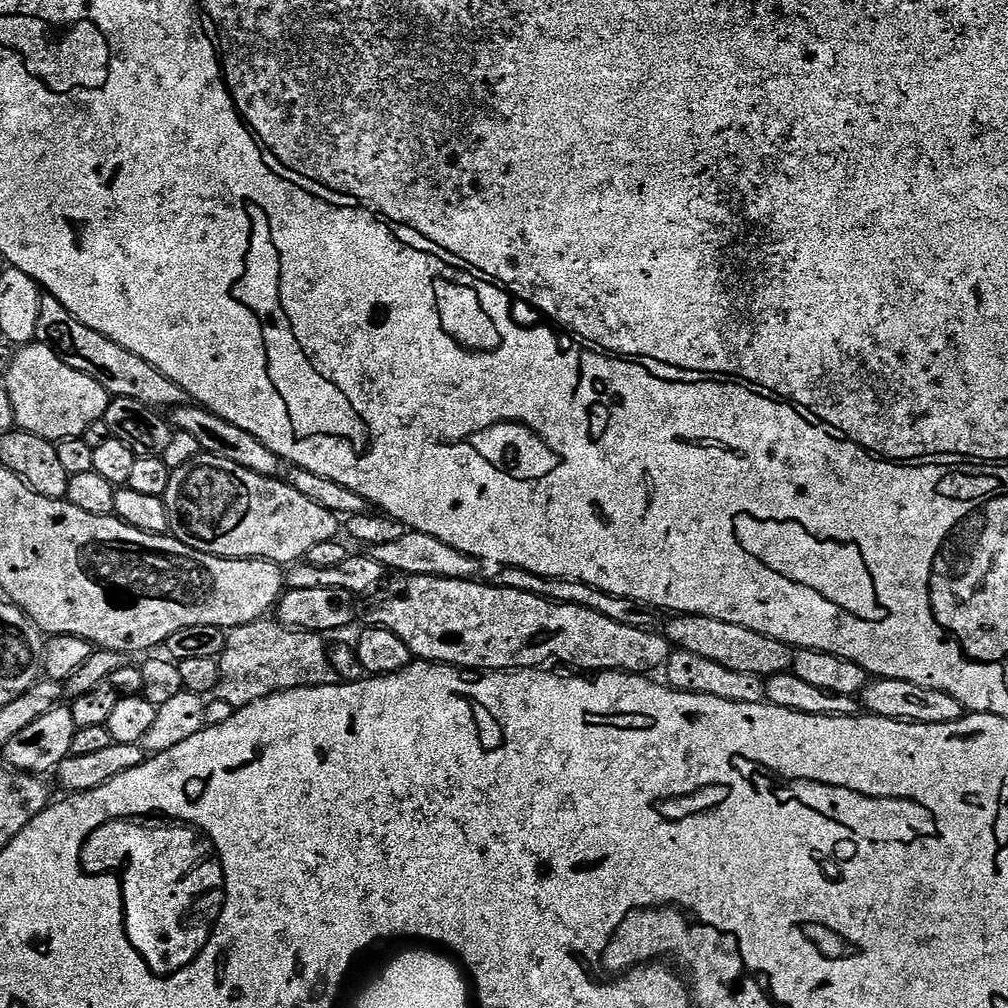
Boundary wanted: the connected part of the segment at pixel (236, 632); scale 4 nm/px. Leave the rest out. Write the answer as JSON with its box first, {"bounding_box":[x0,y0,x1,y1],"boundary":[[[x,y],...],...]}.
{"bounding_box":[215,618,337,710],"boundary":[[[261,618],[231,629],[224,641],[224,651],[218,657],[220,681],[215,695],[235,710],[270,694],[337,683],[330,648],[327,643],[324,645],[324,640],[321,633],[285,628],[272,618]]]}

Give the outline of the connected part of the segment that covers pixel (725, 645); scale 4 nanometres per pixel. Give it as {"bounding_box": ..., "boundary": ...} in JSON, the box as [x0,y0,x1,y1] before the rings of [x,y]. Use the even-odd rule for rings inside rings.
{"bounding_box":[663,614,794,678],"boundary":[[[676,614],[665,628],[663,635],[668,637],[669,645],[676,650],[690,650],[690,654],[698,654],[702,658],[710,658],[710,662],[718,662],[730,670],[742,670],[742,674],[754,674],[765,678],[774,674],[782,674],[789,671],[794,659],[794,649],[791,644],[783,644],[766,634],[758,634],[754,630],[746,630],[746,626],[734,626],[734,622],[722,622],[718,618],[706,618],[705,616],[686,616]]]}

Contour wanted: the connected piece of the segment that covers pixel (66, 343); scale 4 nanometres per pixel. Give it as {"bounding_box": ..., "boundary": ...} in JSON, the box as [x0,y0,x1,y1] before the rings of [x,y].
{"bounding_box":[36,294,189,410],"boundary":[[[44,294],[40,301],[42,310],[38,310],[36,340],[50,346],[50,350],[54,350],[66,366],[94,378],[94,382],[102,385],[109,397],[138,398],[138,402],[146,402],[157,410],[171,410],[189,403],[186,390],[182,390],[178,382],[170,382],[166,374],[150,366],[150,362],[138,358],[138,354],[130,354],[130,350],[118,346],[118,342],[110,342],[110,338],[98,334],[98,330],[90,330],[90,326],[78,322],[78,318],[74,318],[74,314],[58,302],[58,298]]]}

